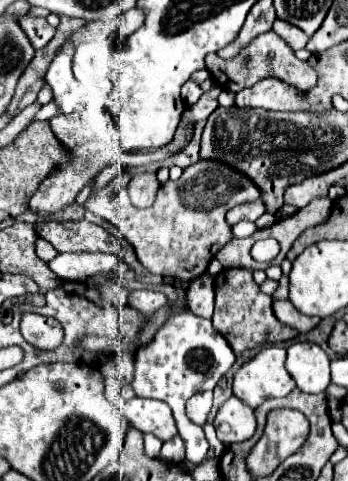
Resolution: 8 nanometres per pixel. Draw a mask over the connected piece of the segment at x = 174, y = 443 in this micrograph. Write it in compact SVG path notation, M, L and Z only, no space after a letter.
M178 435L172 437L172 441L166 441L162 445L162 451L160 451L158 457L162 461L166 461L166 463L180 463L180 461L184 461L184 441Z

